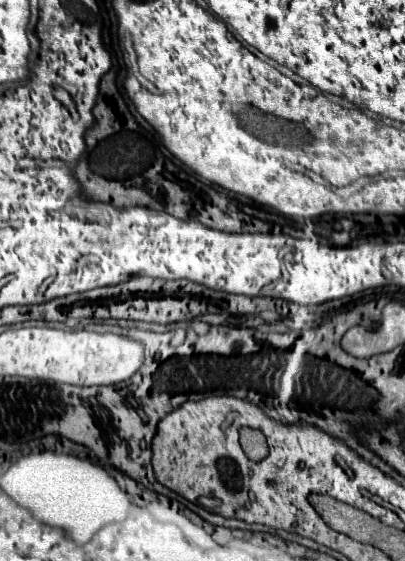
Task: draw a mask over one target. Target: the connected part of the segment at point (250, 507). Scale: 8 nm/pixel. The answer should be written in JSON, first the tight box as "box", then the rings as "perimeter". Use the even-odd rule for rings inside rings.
{"box":[152,397,364,545],"perimeter":[[[210,397],[188,401],[158,423],[158,433],[152,439],[152,467],[164,487],[210,513],[284,529],[322,545],[326,525],[316,517],[308,495],[328,493],[352,505],[364,501],[358,487],[334,463],[336,451],[338,443],[316,427],[284,427],[248,401]],[[242,427],[254,427],[266,435],[270,455],[264,461],[254,463],[244,455],[238,443]]]}

